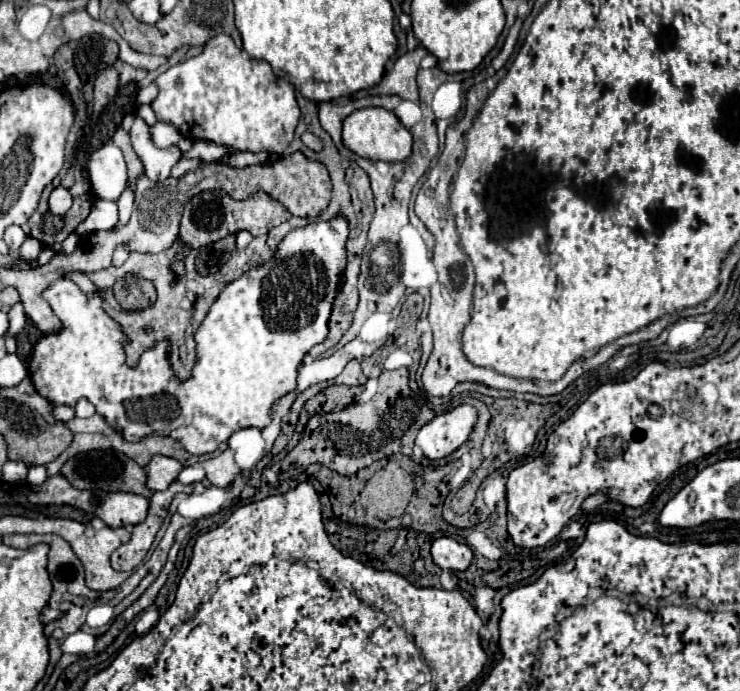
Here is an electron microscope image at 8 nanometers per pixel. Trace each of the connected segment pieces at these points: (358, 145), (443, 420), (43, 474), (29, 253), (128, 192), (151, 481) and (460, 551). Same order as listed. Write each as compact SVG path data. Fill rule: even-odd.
M361 108L349 114L343 122L343 142L355 154L369 160L385 160L385 162L403 162L411 156L413 136L399 122L399 118L385 108Z
M461 404L451 412L435 416L431 422L427 422L419 430L415 444L423 450L425 458L441 460L469 438L475 422L477 410L469 404Z
M33 466L29 468L29 476L27 476L27 482L33 484L33 486L39 486L47 480L47 468L45 466Z
M27 238L25 242L23 242L23 246L21 246L21 256L23 258L27 258L27 260L33 260L37 254L39 254L39 250L41 250L41 242L37 240L37 238Z
M127 184L123 194L119 196L119 222L117 222L117 228L125 226L129 222L131 212L133 212L133 190L131 190L131 184Z
M153 456L153 460L147 464L147 488L157 492L169 488L171 482L177 480L179 472L183 470L181 462L169 456Z
M441 536L433 540L431 556L433 562L443 570L467 570L473 560L471 548L467 544L459 544L449 536Z

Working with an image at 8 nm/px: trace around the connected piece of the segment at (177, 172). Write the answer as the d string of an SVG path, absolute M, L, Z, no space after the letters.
M183 158L183 160L179 160L179 162L175 164L171 176L173 176L173 178L181 178L185 172L197 168L199 164L201 164L201 160L197 160L197 158Z

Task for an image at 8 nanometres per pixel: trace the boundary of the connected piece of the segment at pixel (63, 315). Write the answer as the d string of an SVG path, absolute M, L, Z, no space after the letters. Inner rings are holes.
M341 214L325 222L311 222L303 228L291 230L281 240L271 260L229 282L213 302L203 324L195 332L197 360L191 368L191 376L187 382L177 380L169 368L167 340L147 350L141 356L137 368L129 368L125 364L123 350L127 338L119 330L117 322L103 310L103 292L97 290L93 294L85 294L69 278L55 280L49 288L43 290L41 296L49 302L51 310L61 320L61 330L47 334L33 344L29 362L31 384L37 394L41 394L55 406L75 406L79 398L87 398L97 408L97 414L101 414L113 428L121 430L123 438L129 442L159 434L179 440L189 454L211 454L221 442L227 442L229 436L241 428L269 426L273 404L287 392L295 390L297 370L303 356L315 344L321 344L327 338L335 294L345 282L347 236L349 222ZM261 292L267 292L267 324Z

